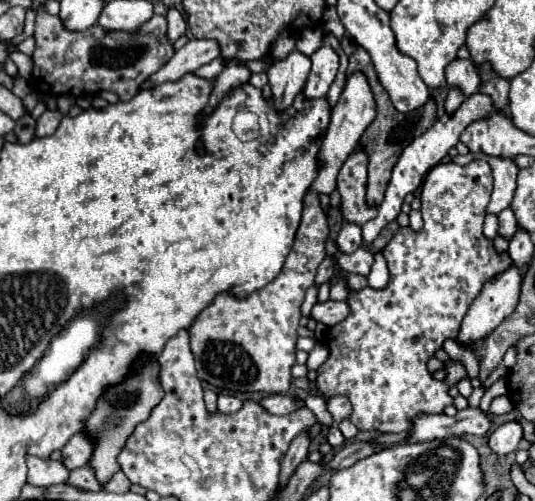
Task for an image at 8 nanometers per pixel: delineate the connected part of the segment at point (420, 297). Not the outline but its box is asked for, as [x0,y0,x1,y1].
[316,159,512,433]

